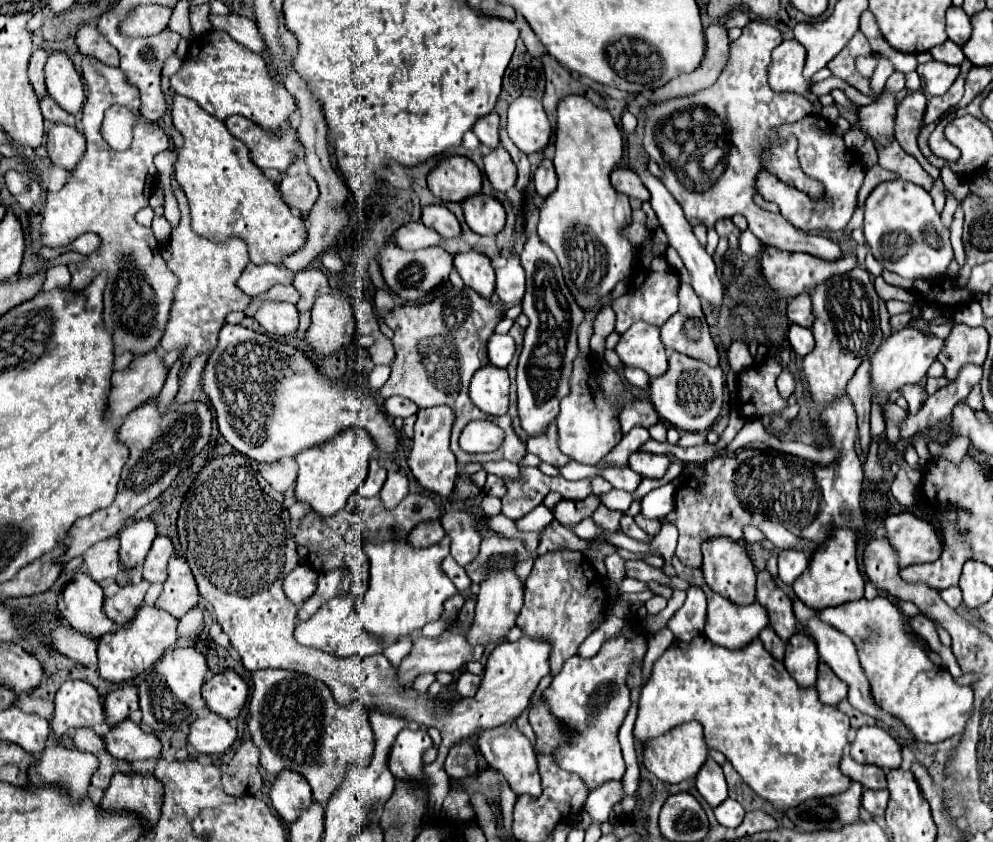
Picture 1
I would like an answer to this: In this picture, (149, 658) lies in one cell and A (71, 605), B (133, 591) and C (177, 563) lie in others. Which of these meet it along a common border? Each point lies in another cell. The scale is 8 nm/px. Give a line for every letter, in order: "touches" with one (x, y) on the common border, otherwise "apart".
A: touches (108, 633)
B: touches (134, 616)
C: touches (165, 611)

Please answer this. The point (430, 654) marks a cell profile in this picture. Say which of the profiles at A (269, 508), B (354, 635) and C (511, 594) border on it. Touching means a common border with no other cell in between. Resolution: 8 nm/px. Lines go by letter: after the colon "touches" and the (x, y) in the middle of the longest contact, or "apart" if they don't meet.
A: touches (398, 682)
B: apart
C: touches (467, 629)

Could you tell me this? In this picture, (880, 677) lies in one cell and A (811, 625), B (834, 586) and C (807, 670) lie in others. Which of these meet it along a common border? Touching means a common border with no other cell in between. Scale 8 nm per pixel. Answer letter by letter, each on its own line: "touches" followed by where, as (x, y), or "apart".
A: touches (866, 676)
B: touches (841, 604)
C: apart

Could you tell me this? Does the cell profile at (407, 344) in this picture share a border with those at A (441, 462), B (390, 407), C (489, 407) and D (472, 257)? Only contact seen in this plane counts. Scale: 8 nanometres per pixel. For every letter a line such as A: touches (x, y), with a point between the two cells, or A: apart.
A: touches (450, 430)
B: touches (405, 398)
C: touches (471, 399)
D: touches (477, 292)

